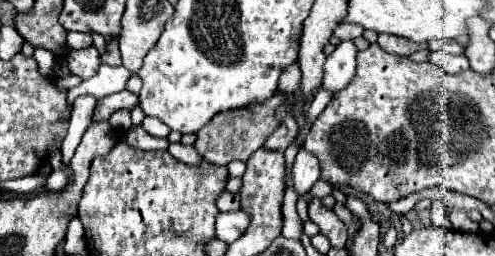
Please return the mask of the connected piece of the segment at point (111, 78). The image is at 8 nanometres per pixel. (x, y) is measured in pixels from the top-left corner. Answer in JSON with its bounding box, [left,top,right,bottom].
[67,64,131,108]

